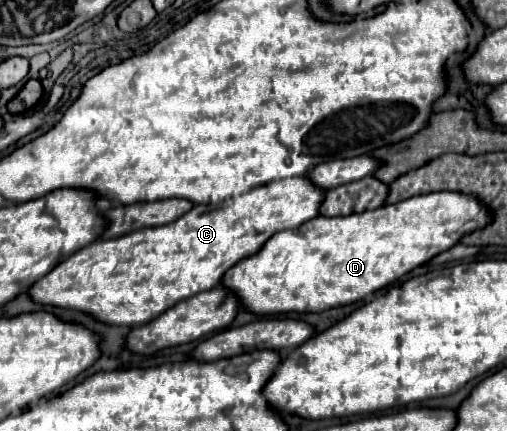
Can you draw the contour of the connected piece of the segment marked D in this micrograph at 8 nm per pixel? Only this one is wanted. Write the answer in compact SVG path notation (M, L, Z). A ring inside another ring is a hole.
M451 191L417 195L359 215L313 217L299 229L275 233L275 237L271 237L271 241L267 241L263 249L255 253L255 257L247 257L247 261L239 261L235 269L229 269L227 277L223 277L223 285L235 289L239 293L241 307L255 315L321 313L333 307L361 301L367 295L391 285L407 271L427 263L437 253L459 243L463 235L485 227L489 221L491 213L479 199Z

